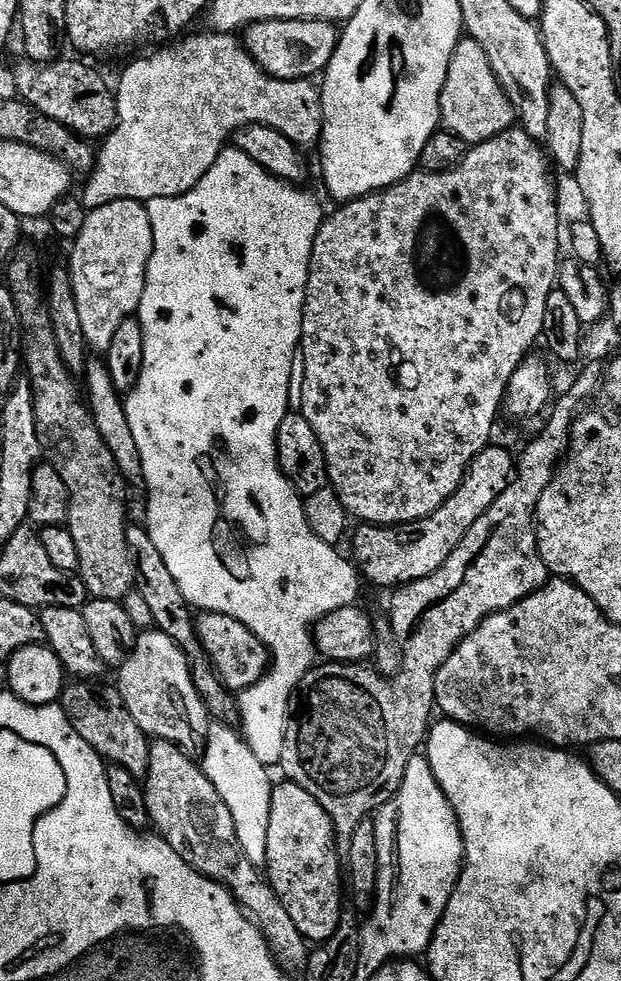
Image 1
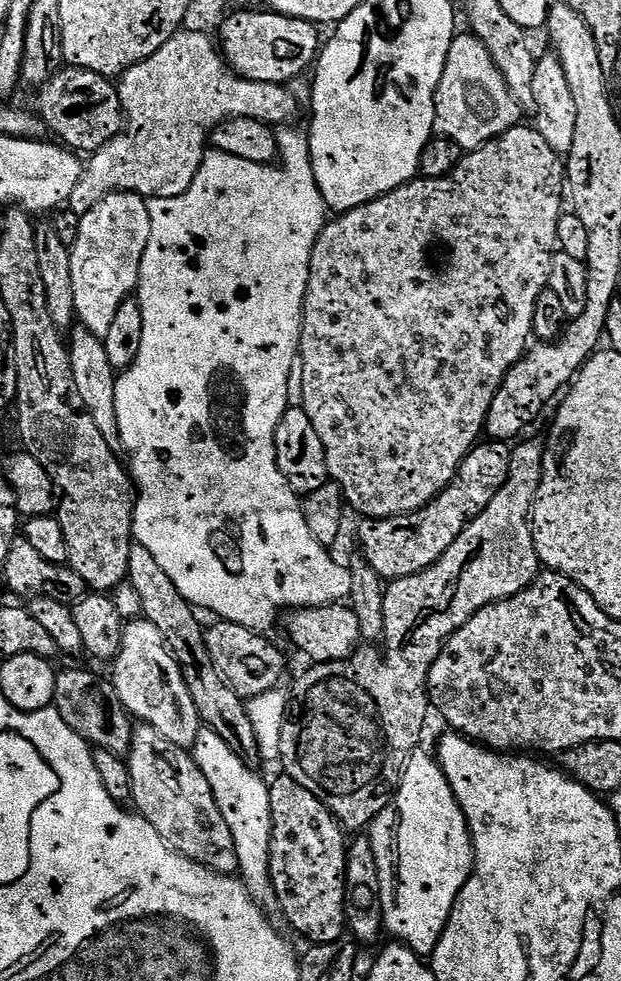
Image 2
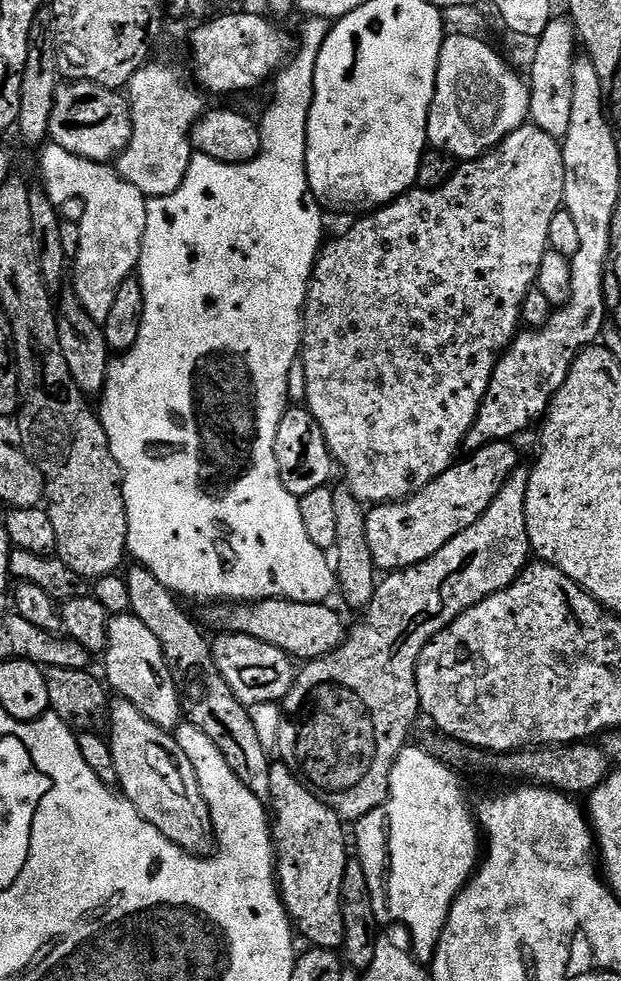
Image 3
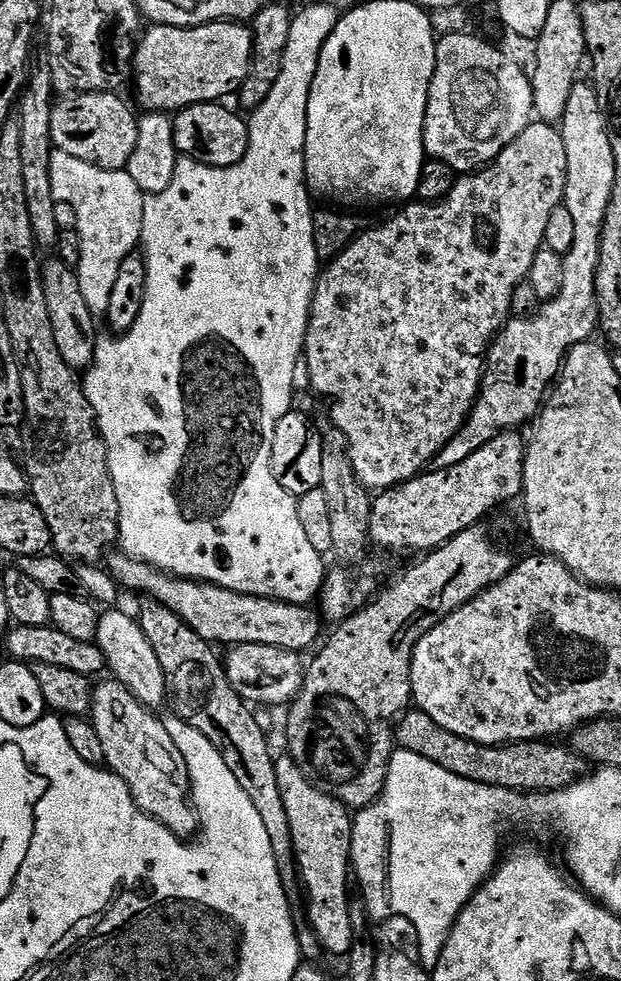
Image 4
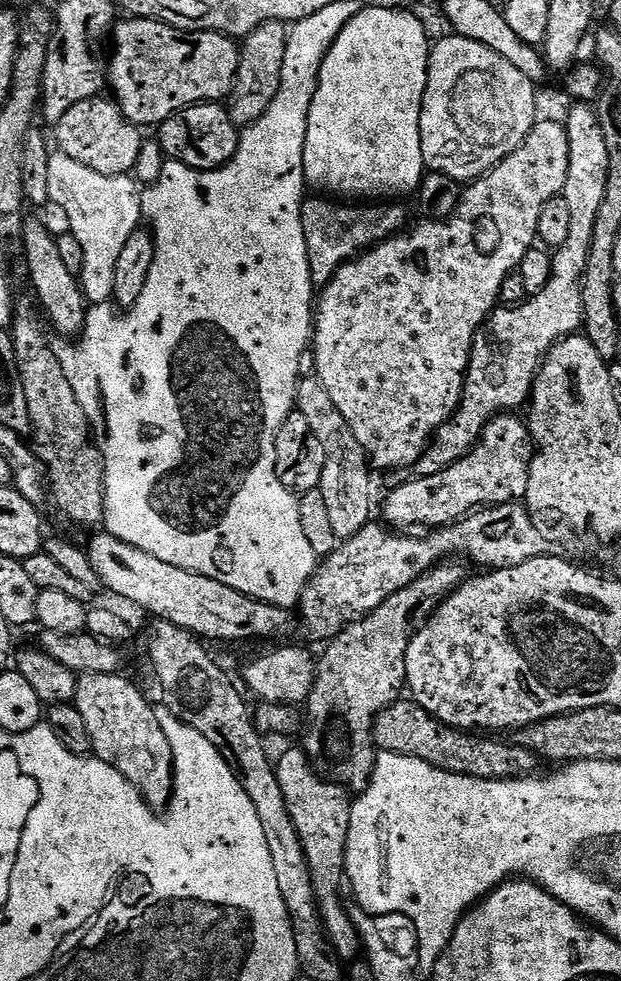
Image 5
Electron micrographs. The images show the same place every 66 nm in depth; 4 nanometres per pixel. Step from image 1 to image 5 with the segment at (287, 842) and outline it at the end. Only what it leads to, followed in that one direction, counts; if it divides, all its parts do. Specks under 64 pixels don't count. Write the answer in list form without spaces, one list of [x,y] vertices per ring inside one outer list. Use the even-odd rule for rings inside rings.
[[[299,747],[286,749],[280,760],[278,756],[274,767],[278,786],[282,786],[282,798],[286,798],[286,810],[290,810],[294,830],[298,830],[306,862],[312,871],[316,901],[320,904],[320,917],[324,920],[324,933],[330,938],[341,961],[355,962],[361,959],[362,941],[350,920],[347,905],[340,904],[340,887],[346,884],[344,863],[352,821],[352,800],[340,785],[325,780]]]

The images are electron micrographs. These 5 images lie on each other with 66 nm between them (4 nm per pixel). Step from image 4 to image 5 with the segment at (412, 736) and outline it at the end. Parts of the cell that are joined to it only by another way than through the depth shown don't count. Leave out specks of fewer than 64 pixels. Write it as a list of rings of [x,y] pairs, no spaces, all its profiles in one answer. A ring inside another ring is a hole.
[[[401,698],[389,706],[381,716],[376,718],[376,747],[380,752],[393,752],[406,758],[418,758],[438,770],[446,770],[450,774],[462,774],[470,778],[482,778],[483,780],[520,780],[524,776],[533,775],[538,766],[541,767],[540,757],[535,756],[530,750],[523,748],[521,744],[509,742],[506,744],[502,738],[489,738],[484,734],[473,734],[468,730],[451,728],[446,722],[434,718],[411,698]]]

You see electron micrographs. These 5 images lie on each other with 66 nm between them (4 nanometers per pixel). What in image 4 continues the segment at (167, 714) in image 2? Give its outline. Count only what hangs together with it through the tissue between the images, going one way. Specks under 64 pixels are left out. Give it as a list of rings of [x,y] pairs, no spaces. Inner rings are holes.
[[[120,610],[101,611],[95,639],[95,643],[104,651],[107,671],[118,683],[126,686],[130,694],[138,698],[138,702],[142,702],[147,708],[160,710],[170,696],[162,662],[158,660],[158,654],[150,644],[150,638],[140,629],[139,619],[135,615],[127,616],[124,612],[116,611]]]

